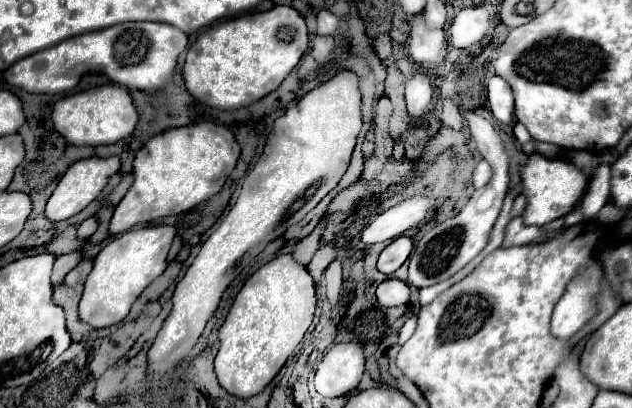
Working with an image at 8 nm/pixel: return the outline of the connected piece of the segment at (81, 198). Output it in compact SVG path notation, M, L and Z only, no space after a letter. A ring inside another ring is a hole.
M89 157L83 161L73 163L67 173L61 177L61 181L57 183L53 195L47 201L47 209L45 209L45 217L51 221L63 221L69 219L73 215L77 215L79 211L83 211L91 201L95 201L99 197L99 193L103 191L103 187L107 185L109 177L113 177L119 171L119 157Z

